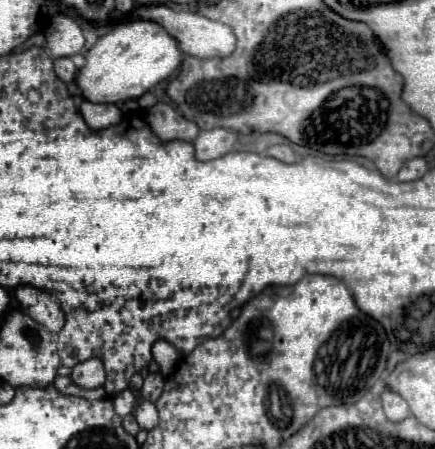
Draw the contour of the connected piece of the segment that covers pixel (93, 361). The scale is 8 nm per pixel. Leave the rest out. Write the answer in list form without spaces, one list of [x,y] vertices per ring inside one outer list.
[[[89,358],[73,366],[71,380],[81,388],[99,388],[105,382],[105,368],[99,358]]]

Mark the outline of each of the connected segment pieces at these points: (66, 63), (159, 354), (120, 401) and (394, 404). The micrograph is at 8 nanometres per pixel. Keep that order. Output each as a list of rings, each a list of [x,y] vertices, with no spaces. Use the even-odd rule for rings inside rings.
[[[57,58],[55,60],[55,74],[63,80],[63,82],[73,82],[75,74],[77,74],[77,66],[71,62],[71,58]]]
[[[157,340],[153,344],[151,352],[153,352],[153,358],[157,360],[157,364],[161,366],[163,376],[167,376],[175,368],[175,362],[179,358],[179,352],[169,342],[165,342],[165,340]]]
[[[127,388],[127,390],[123,390],[121,394],[117,394],[117,396],[113,398],[113,404],[115,404],[115,412],[117,412],[119,416],[127,416],[127,414],[131,414],[134,410],[135,395]]]
[[[385,388],[385,392],[381,394],[381,400],[383,400],[383,412],[391,422],[401,422],[409,416],[407,402],[399,394],[393,394],[391,390]]]

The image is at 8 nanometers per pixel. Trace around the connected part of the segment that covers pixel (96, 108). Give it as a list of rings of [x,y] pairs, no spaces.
[[[85,100],[85,102],[81,102],[79,112],[85,118],[87,126],[91,130],[95,130],[95,132],[105,130],[105,128],[121,122],[121,112],[119,112],[119,108],[115,104],[105,106],[105,104],[91,104],[91,102]]]

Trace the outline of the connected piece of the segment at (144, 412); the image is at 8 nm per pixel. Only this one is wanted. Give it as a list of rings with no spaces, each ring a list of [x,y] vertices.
[[[143,400],[143,402],[135,408],[135,418],[137,418],[139,428],[143,428],[143,430],[151,430],[151,428],[155,428],[157,422],[159,422],[159,416],[157,416],[157,408],[155,408],[155,404]]]

